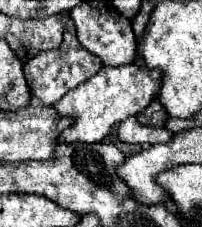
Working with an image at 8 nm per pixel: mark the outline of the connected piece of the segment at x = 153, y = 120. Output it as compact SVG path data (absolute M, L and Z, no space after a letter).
M156 98L144 112L140 112L136 116L136 120L140 124L146 124L146 126L164 126L164 116L168 116L168 114L166 114L166 110L160 106L160 102Z

